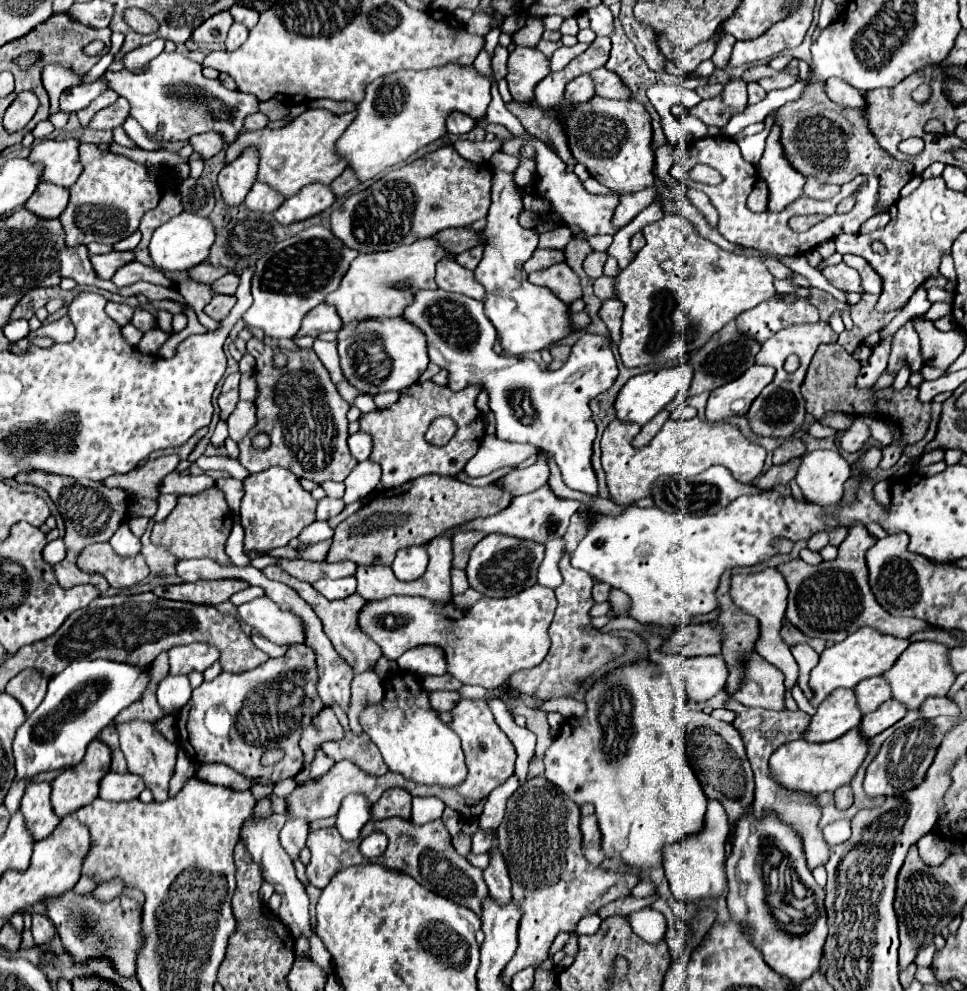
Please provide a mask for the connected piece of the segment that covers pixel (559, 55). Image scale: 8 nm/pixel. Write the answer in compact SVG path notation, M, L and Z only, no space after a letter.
M576 44L576 46L572 46L572 48L568 48L568 46L560 46L556 52L554 52L554 56L550 58L550 70L552 72L556 72L556 70L562 70L570 60L574 60L578 54L582 54L584 50L588 48L588 44Z

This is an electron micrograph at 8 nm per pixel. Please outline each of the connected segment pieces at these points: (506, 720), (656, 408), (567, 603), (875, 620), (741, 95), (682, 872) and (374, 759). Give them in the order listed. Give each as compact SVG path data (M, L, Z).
M498 699L486 701L497 724L512 742L517 753L516 774L520 776L520 782L526 780L529 763L535 752L536 736L527 728L518 726L514 717L509 715L504 702Z
M680 364L680 366L670 366L670 368L662 368L658 372L646 372L646 374L638 374L634 378L630 378L616 402L614 402L614 410L616 410L616 418L630 422L630 424L640 424L644 426L646 422L650 422L670 400L678 390L688 390L690 388L690 380L692 380L692 368L688 364Z
M568 556L562 558L560 572L564 576L564 582L562 582L562 586L558 586L554 590L556 598L558 598L558 608L556 608L554 620L548 628L548 634L552 640L550 652L536 668L520 670L510 676L512 690L516 690L518 694L528 694L532 698L538 698L542 702L548 702L554 698L572 698L578 692L578 686L586 678L594 676L594 672L598 672L602 666L606 666L612 658L624 656L624 652L628 648L626 638L606 634L592 626L590 608L594 606L594 600L592 600L594 578L588 576L588 572L584 572L584 570L572 568Z
M856 522L848 526L846 540L838 546L838 558L832 562L820 562L818 566L806 564L802 558L788 560L778 566L782 576L788 582L788 610L786 618L796 624L806 636L822 638L830 642L842 642L846 636L854 634L862 626L870 626L880 634L910 638L914 632L928 630L932 624L920 618L898 618L888 614L874 598L868 584L868 566L864 554L870 546L876 544L876 538L866 530L864 524Z
M732 78L720 96L702 100L698 106L690 108L690 114L698 116L704 124L724 128L734 114L746 110L746 82L742 78Z
M712 800L708 804L708 812L706 812L706 824L704 830L700 834L682 838L670 846L664 848L664 870L666 870L666 878L672 884L672 892L680 902L700 902L704 898L718 898L726 892L728 888L728 880L726 880L726 872L724 872L724 862L726 862L726 838L728 838L728 818L724 816L724 808L720 808L720 804L716 804L716 800Z
M344 730L342 740L330 740L328 744L322 744L322 748L330 758L356 762L358 768L366 774L378 776L388 772L388 766L384 764L380 750L376 748L376 744L368 740L368 736L364 736L364 732L354 734L352 730Z

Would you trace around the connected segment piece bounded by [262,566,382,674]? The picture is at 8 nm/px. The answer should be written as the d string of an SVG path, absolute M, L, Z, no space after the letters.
M268 566L262 570L270 580L278 580L278 582L284 582L288 586L292 586L310 606L312 610L316 612L316 616L322 620L324 624L324 632L326 636L332 640L332 644L336 646L338 654L352 666L354 674L362 674L362 672L368 672L368 670L374 670L376 668L376 662L382 658L382 652L376 644L372 644L372 640L358 628L358 622L356 622L356 612L364 606L364 598L360 594L352 594L348 598L342 598L342 600L328 600L324 598L322 594L318 594L310 584L306 582L300 582L296 580L294 576L288 576L288 572L284 572L280 566Z

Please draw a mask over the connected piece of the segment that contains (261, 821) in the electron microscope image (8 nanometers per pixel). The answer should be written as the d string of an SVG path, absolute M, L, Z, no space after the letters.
M254 814L242 824L240 830L240 840L246 846L246 850L252 854L252 860L260 866L262 870L262 878L274 886L274 890L282 896L282 904L280 904L280 920L284 920L286 928L292 932L292 936L306 936L308 944L310 944L310 958L314 964L318 964L326 974L332 974L332 956L328 956L328 950L324 948L324 942L318 938L318 934L312 928L310 922L310 914L308 914L308 894L306 894L306 886L298 880L292 858L284 852L282 844L280 844L280 830L286 822L284 814L272 814L266 818L256 818Z

